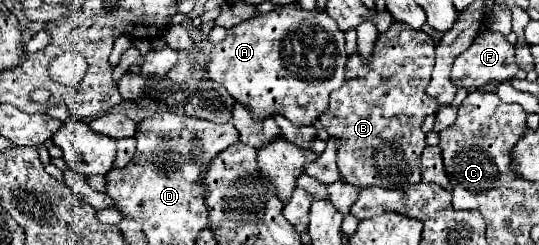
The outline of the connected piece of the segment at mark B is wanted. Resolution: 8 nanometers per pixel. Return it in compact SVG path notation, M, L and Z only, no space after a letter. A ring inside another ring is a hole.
M393 22L387 32L377 36L369 62L363 62L359 52L353 52L347 60L347 72L343 86L329 98L329 108L319 116L319 122L331 136L339 140L337 164L343 182L355 186L381 186L389 190L405 188L421 182L421 152L425 144L425 132L421 130L423 120L435 114L437 100L425 92L429 76L435 64L435 42L425 30L405 28L405 24Z

